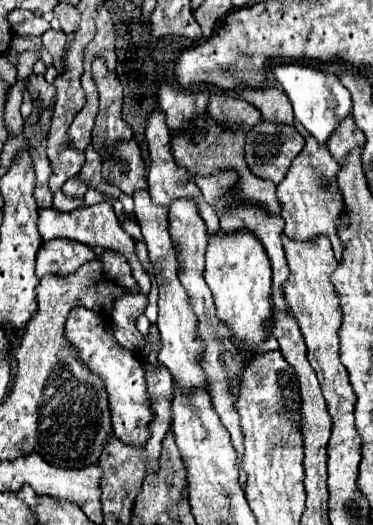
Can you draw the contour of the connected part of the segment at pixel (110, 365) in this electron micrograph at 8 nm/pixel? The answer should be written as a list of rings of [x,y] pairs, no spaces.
[[[74,308],[66,322],[66,340],[80,352],[84,364],[94,370],[106,384],[110,396],[110,412],[114,424],[114,436],[132,446],[144,446],[150,438],[148,424],[152,422],[152,402],[146,390],[146,370],[138,356],[122,346],[112,336],[112,328],[104,316],[88,310]]]

